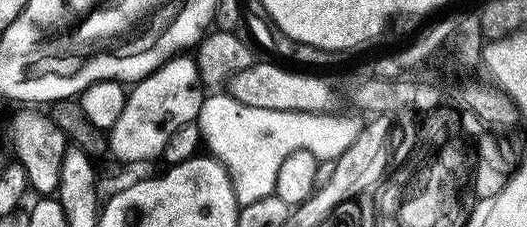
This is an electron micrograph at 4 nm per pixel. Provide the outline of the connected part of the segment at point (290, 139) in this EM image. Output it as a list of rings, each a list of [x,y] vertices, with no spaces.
[[[212,92],[205,97],[200,106],[198,127],[204,142],[208,145],[207,153],[221,162],[232,177],[232,187],[236,193],[236,200],[240,206],[254,204],[254,200],[262,200],[266,196],[275,194],[278,168],[292,152],[305,150],[318,160],[335,160],[354,144],[354,140],[361,132],[361,123],[356,123],[352,118],[338,118],[337,113],[311,114],[306,111],[271,111],[268,108],[254,108],[250,104],[240,103],[228,92]]]

